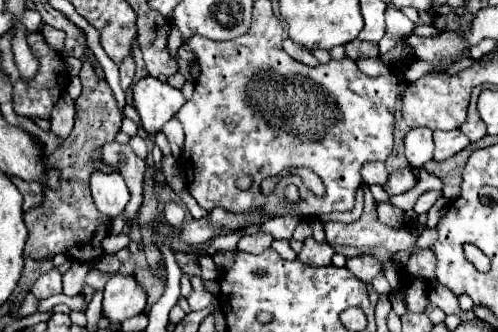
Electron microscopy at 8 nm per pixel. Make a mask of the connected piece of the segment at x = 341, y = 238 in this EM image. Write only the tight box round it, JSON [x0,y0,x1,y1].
[325,184,415,264]

